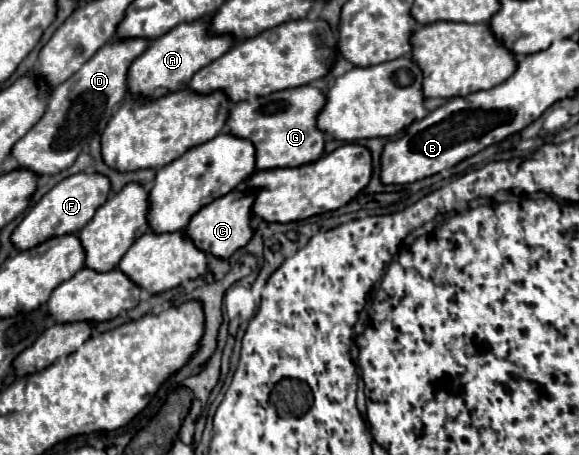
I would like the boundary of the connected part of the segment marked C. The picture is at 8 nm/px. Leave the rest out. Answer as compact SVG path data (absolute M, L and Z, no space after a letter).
M232 191L216 201L212 201L210 205L202 207L186 225L184 235L188 239L192 239L192 243L208 253L214 255L218 259L228 259L234 251L238 251L240 247L244 247L250 239L252 239L252 229L250 229L250 217L252 217L252 203L254 203L254 195L246 193L246 191Z

